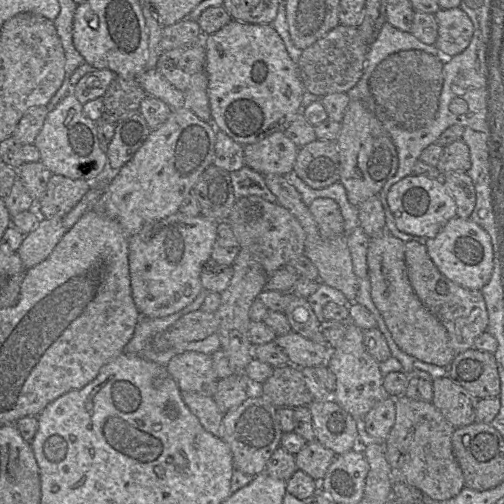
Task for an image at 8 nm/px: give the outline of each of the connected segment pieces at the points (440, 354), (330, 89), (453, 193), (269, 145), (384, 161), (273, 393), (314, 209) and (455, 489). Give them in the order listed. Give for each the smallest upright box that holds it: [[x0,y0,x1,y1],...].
[[367,231,455,367],[298,24,369,98],[442,172,475,218],[244,131,299,175],[336,49,447,207],[260,364,312,408],[308,198,345,236],[384,395,465,500]]

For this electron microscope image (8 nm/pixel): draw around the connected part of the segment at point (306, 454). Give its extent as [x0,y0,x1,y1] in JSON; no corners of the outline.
[295,442,336,481]

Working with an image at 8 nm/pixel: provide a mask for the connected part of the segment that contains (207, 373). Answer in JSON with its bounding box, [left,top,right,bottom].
[167,351,219,397]

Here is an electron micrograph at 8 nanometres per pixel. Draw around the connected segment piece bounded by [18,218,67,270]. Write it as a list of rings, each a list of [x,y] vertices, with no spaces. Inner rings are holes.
[[[43,218],[33,231],[24,234],[18,254],[25,269],[48,258],[66,232],[62,218]]]

